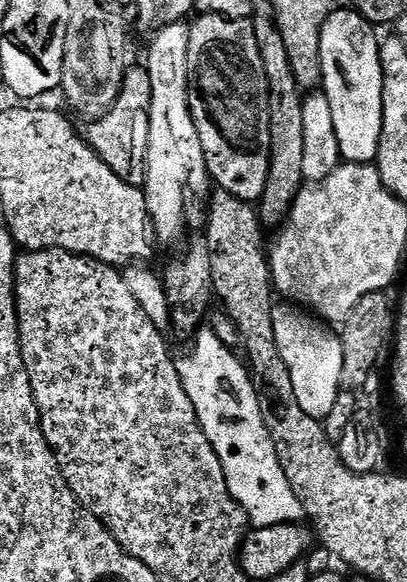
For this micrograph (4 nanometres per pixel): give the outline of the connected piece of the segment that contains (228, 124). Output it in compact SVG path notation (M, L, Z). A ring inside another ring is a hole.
M222 16L196 17L194 24L188 25L189 49L187 62L189 63L189 109L195 122L195 130L199 130L199 142L205 151L205 170L210 181L217 183L216 187L223 192L230 192L235 198L250 202L260 201L263 190L267 186L267 170L269 169L269 151L271 150L271 130L269 129L269 83L267 70L263 70L263 58L259 54L259 42L255 42L255 30L249 20L228 20Z

